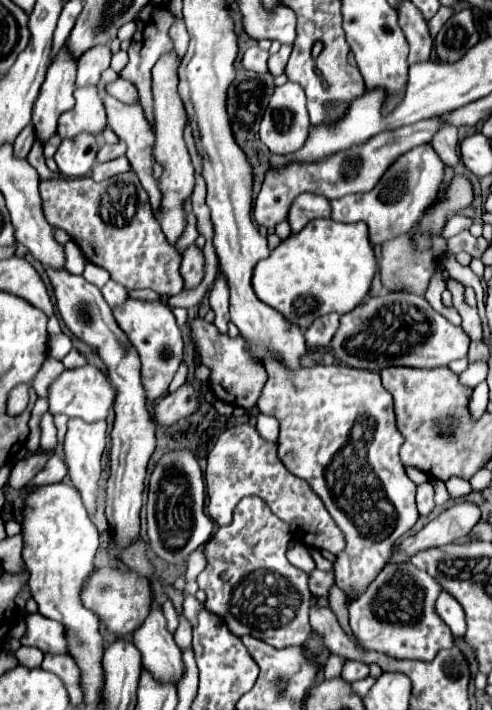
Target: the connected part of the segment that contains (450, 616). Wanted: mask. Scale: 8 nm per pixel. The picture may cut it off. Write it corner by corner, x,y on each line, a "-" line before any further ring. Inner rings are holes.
442,592
436,600
436,612
442,618
442,622
452,630
454,640
462,638
466,632
466,618
464,618
464,610
460,608
460,604
448,594

